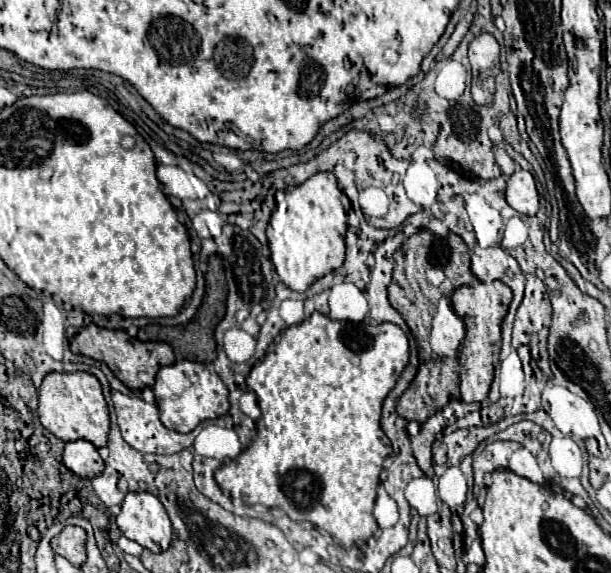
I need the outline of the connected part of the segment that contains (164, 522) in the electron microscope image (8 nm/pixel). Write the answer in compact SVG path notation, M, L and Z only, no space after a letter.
M129 492L117 516L121 532L153 552L167 550L173 540L173 526L163 504L149 492Z

